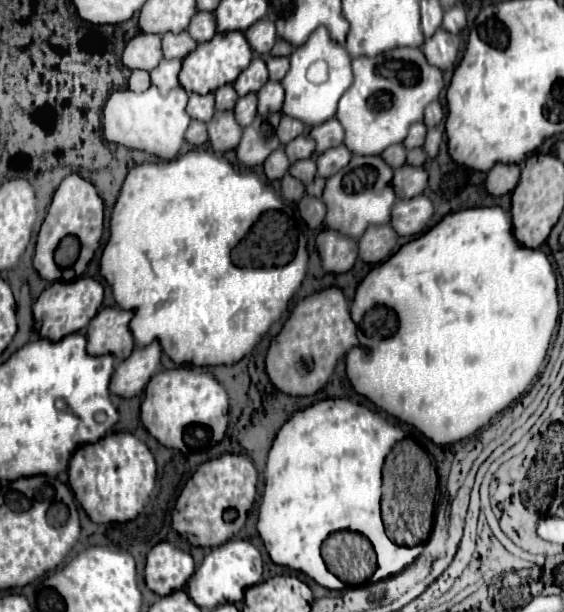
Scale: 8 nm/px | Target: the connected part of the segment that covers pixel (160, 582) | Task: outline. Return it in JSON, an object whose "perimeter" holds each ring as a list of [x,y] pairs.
{"perimeter":[[[158,542],[146,558],[146,586],[158,596],[186,588],[194,574],[194,560],[188,552],[174,548],[170,542]]]}

